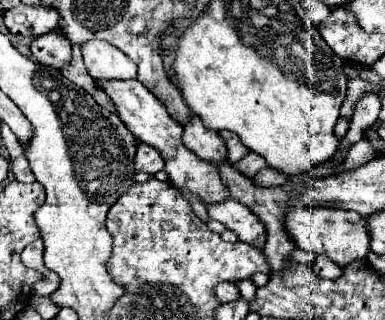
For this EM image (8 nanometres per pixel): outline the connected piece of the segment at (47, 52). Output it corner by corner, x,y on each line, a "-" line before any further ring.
51,31
31,43
31,53
41,65
61,69
71,61
71,43

